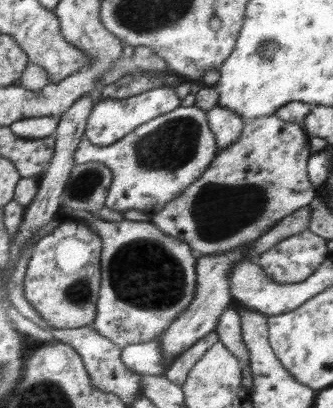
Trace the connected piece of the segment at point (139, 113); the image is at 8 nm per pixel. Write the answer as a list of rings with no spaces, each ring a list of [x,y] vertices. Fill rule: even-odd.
[[[168,85],[155,87],[149,91],[145,91],[145,93],[132,95],[130,98],[100,99],[92,107],[91,113],[86,121],[84,136],[95,145],[111,145],[112,143],[118,142],[124,135],[136,130],[137,127],[151,121],[151,119],[158,118],[160,115],[177,109],[177,107],[181,106],[181,100],[182,98],[176,94],[176,88]]]

